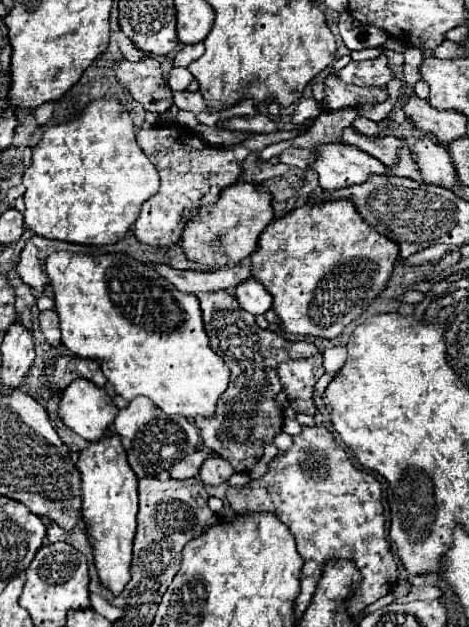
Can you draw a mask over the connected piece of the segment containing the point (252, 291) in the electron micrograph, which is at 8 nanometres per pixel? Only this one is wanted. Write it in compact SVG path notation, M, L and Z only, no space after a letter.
M249 277L247 281L243 281L235 287L235 297L237 297L239 305L253 315L265 313L271 307L271 301L273 301L269 297L269 293L263 289L263 285L253 277Z

